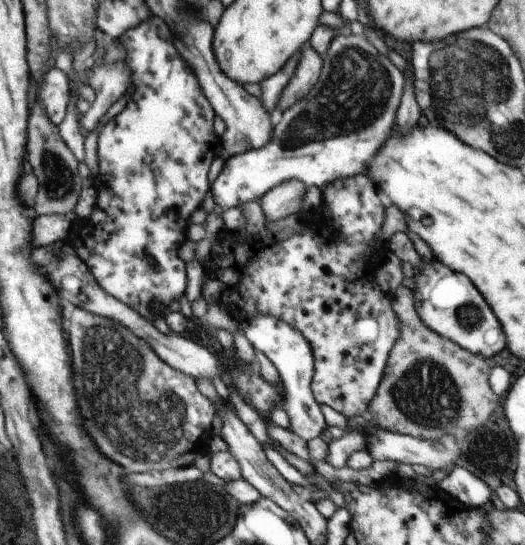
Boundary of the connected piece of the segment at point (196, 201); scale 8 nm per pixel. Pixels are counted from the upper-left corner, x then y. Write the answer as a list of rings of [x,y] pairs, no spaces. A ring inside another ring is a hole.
[[[150,16],[150,18],[148,18],[148,20],[144,20],[142,24],[138,24],[138,26],[134,26],[133,28],[128,28],[124,33],[115,38],[117,38],[117,40],[119,41],[119,46],[124,50],[125,56],[123,59],[123,64],[128,70],[129,78],[131,79],[131,83],[129,84],[129,88],[127,90],[127,95],[129,96],[129,99],[126,102],[126,106],[122,108],[122,111],[118,112],[116,116],[111,118],[111,120],[107,124],[104,124],[98,134],[98,147],[96,148],[96,156],[98,161],[97,187],[102,187],[102,200],[98,200],[98,208],[96,208],[96,210],[92,212],[92,215],[90,216],[90,218],[88,218],[88,221],[80,222],[79,220],[76,220],[76,223],[72,226],[70,238],[68,238],[68,244],[70,244],[74,249],[74,252],[76,253],[75,257],[81,258],[81,260],[85,262],[85,266],[88,268],[90,274],[92,274],[94,281],[98,284],[98,286],[100,286],[100,288],[102,288],[102,290],[104,290],[104,293],[114,296],[114,298],[116,298],[119,302],[125,303],[131,310],[134,310],[135,313],[137,313],[140,317],[143,317],[144,319],[148,320],[148,322],[151,322],[154,318],[162,318],[162,316],[164,316],[164,314],[168,312],[167,305],[175,299],[178,300],[178,298],[184,293],[186,285],[185,264],[178,259],[178,256],[176,256],[176,248],[179,248],[182,245],[182,240],[184,240],[184,238],[190,241],[190,220],[194,220],[194,212],[198,212],[199,209],[206,208],[206,196],[210,196],[210,188],[213,187],[211,182],[215,180],[214,176],[210,176],[210,164],[214,164],[214,159],[219,153],[219,150],[221,148],[221,138],[218,137],[218,132],[214,132],[214,124],[218,124],[217,113],[213,112],[212,106],[209,104],[208,100],[206,100],[204,94],[201,92],[200,82],[198,82],[197,76],[193,72],[192,67],[183,60],[182,56],[180,56],[180,54],[176,52],[176,50],[174,50],[174,44],[172,44],[172,32],[170,32],[170,28],[168,28],[168,26],[166,26],[166,24],[164,24],[164,22],[160,20],[160,18],[156,18],[156,16]],[[115,212],[126,212],[126,216],[122,216],[122,220],[118,220],[118,224],[115,224]],[[154,301],[157,301],[164,306],[164,314],[161,313],[153,315],[150,312],[149,305]]]

